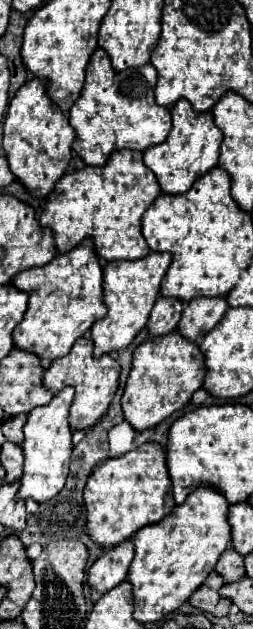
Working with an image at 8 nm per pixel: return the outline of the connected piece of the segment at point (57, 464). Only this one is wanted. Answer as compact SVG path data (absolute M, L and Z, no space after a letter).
M66 387L56 393L52 401L40 409L32 409L28 413L28 421L24 425L24 475L20 479L20 489L16 497L34 499L36 503L44 503L58 495L68 477L68 465L72 455L72 431L68 427L68 411L74 397L74 389Z

